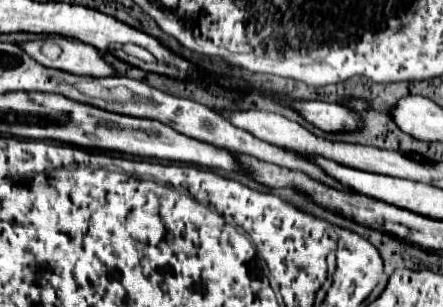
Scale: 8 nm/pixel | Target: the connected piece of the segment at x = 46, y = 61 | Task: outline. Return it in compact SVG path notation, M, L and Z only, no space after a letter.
M60 39L60 49L62 53L56 59L50 59L44 55L42 51L44 43L42 41L30 41L30 43L22 43L22 49L38 63L42 63L44 67L52 67L52 69L60 69L60 71L70 71L74 75L86 75L86 77L106 77L106 75L118 75L118 71L108 65L102 57L102 53L98 49L94 49L92 45L86 45L82 41L74 41L74 39Z

